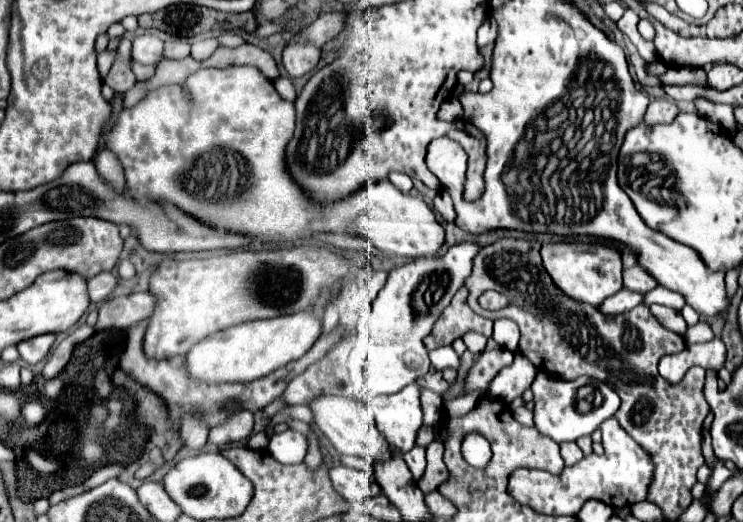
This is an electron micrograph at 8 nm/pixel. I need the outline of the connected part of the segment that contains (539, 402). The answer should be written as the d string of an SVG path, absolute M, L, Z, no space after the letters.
M538 372L538 378L534 380L534 386L532 386L534 402L536 402L534 422L536 422L538 432L548 436L548 438L552 438L558 444L576 442L580 436L592 434L606 418L612 418L616 414L618 406L620 406L620 398L608 384L606 384L606 404L602 404L600 408L590 410L586 414L578 412L578 408L576 408L576 392L578 392L578 388L582 388L582 386L586 386L590 382L592 382L590 376L580 376L576 380L544 380L544 382L540 382L540 372Z

